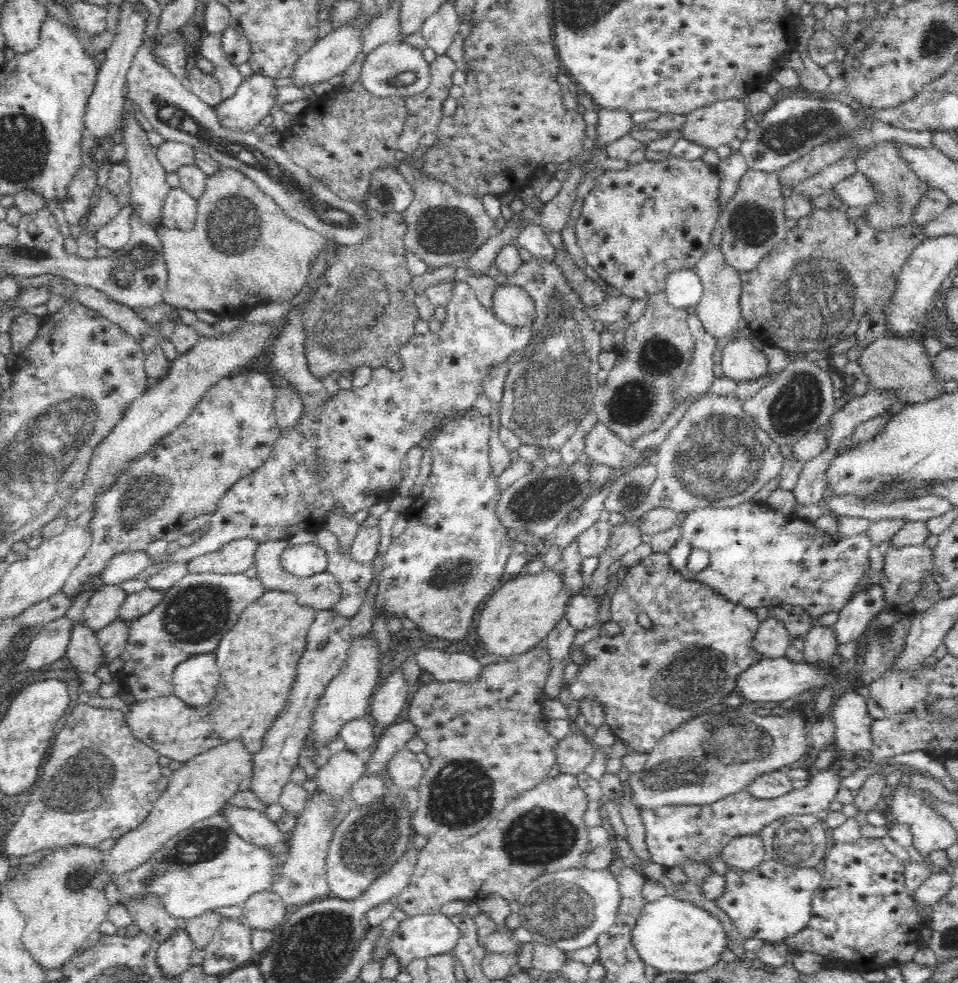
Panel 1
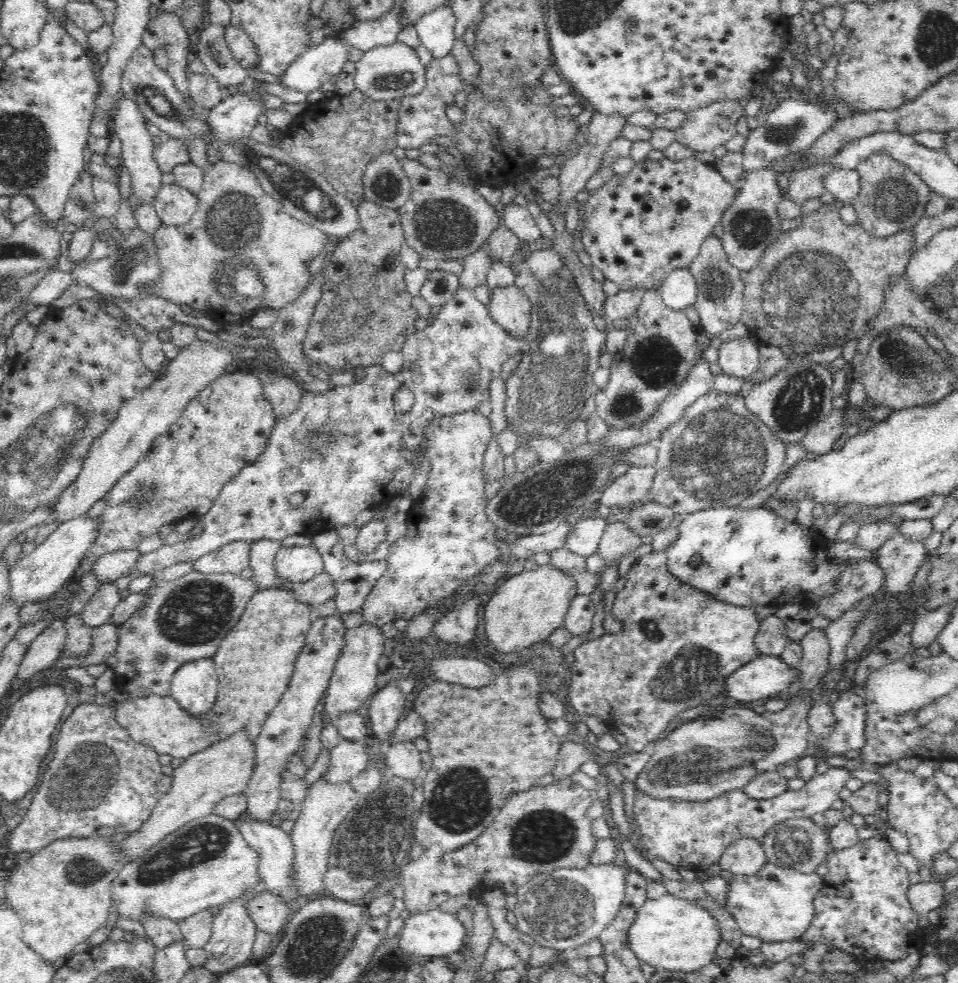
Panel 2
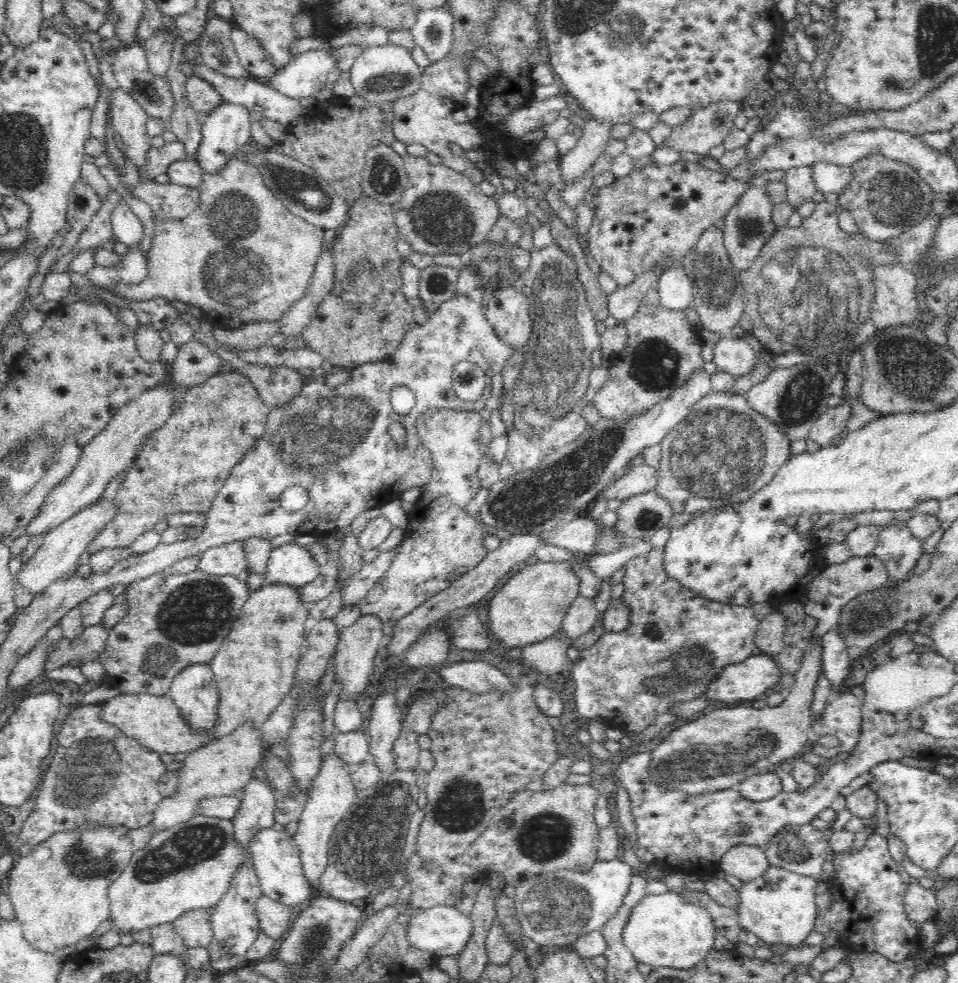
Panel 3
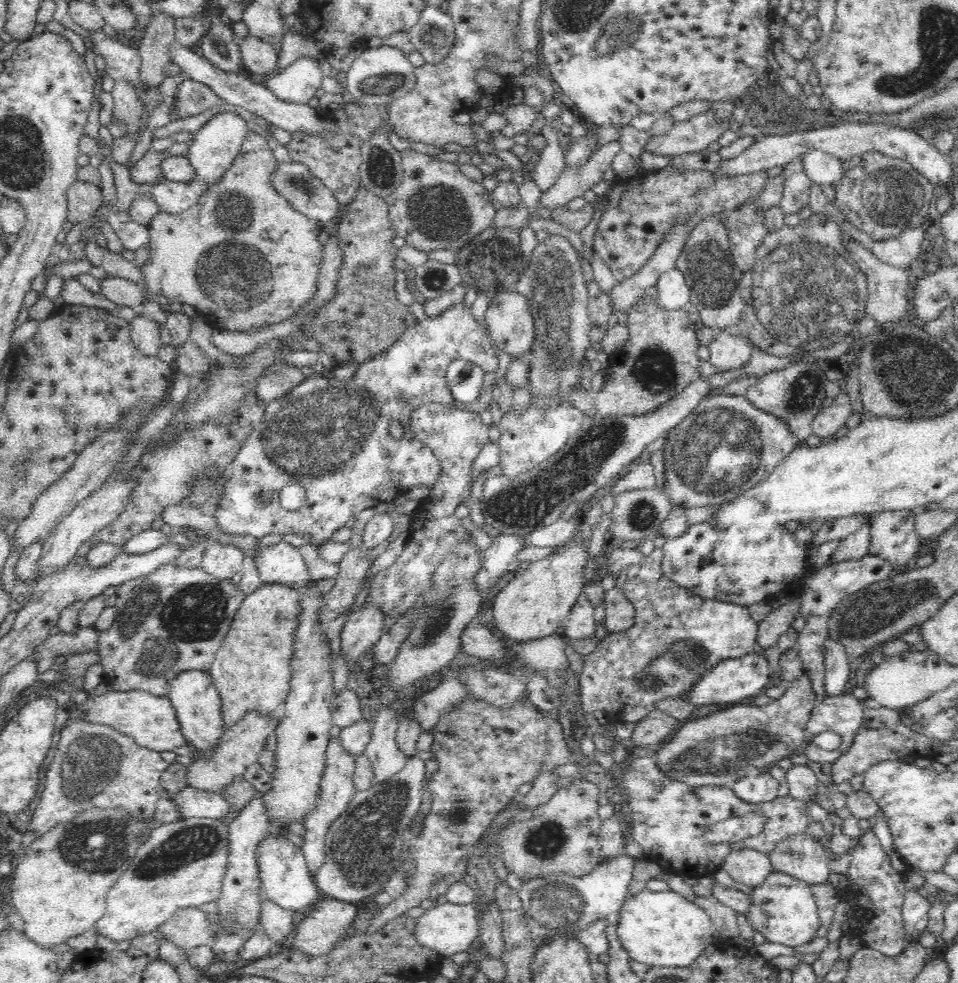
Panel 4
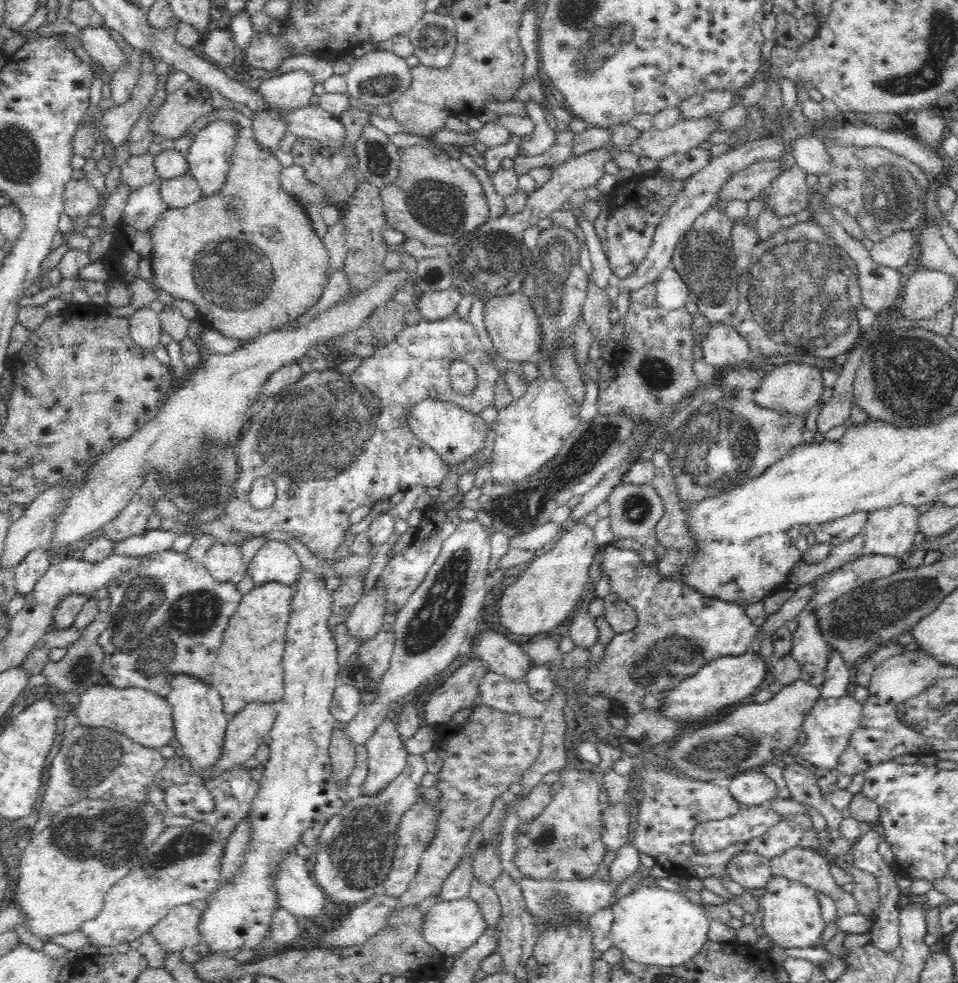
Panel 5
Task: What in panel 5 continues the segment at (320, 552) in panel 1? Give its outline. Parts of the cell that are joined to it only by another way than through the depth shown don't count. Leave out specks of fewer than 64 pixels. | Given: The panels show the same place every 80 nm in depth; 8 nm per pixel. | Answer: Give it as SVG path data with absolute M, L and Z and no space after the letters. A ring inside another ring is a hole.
M274 539L261 546L245 569L256 586L270 582L294 585L299 582L303 566L288 543Z

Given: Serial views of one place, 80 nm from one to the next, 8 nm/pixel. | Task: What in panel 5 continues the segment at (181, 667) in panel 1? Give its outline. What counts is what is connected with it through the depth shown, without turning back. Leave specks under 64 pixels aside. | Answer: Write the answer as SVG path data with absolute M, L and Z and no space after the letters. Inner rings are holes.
M180 673L169 680L171 691L165 697L171 707L171 715L176 731L176 744L192 763L193 780L211 775L211 768L216 764L223 751L225 732L230 719L224 713L221 694L210 683L190 674Z

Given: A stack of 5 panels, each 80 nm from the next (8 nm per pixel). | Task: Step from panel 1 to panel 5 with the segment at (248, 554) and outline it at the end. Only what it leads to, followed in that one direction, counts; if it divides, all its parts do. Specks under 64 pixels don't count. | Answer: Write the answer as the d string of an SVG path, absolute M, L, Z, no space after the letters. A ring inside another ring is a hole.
M214 543L203 556L203 566L219 582L228 582L245 567L240 547L236 544Z

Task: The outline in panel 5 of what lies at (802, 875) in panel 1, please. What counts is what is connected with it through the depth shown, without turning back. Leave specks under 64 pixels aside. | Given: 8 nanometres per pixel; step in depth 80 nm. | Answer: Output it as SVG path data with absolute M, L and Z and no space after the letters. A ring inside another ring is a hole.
M773 875L764 885L764 894L758 899L758 911L762 914L761 930L774 944L784 949L814 947L826 933L827 925L820 913L816 891L797 880Z

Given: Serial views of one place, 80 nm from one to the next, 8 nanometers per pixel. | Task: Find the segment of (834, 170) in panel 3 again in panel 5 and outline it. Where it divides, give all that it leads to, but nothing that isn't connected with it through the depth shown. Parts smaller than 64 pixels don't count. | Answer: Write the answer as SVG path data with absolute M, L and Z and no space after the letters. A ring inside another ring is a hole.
M804 136L792 142L791 163L799 165L804 172L814 176L825 176L831 172L833 159L826 146L816 137Z

